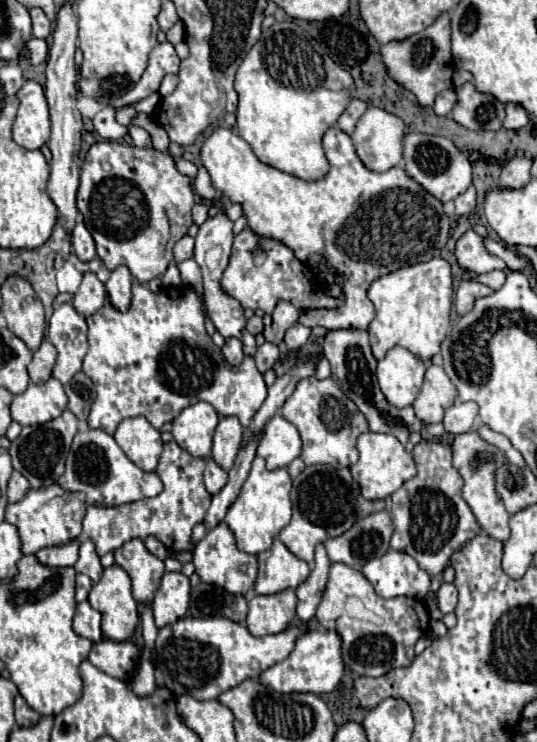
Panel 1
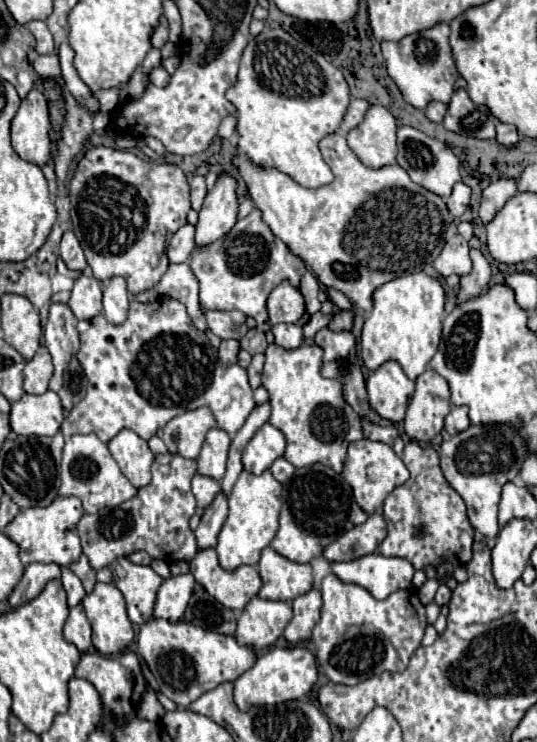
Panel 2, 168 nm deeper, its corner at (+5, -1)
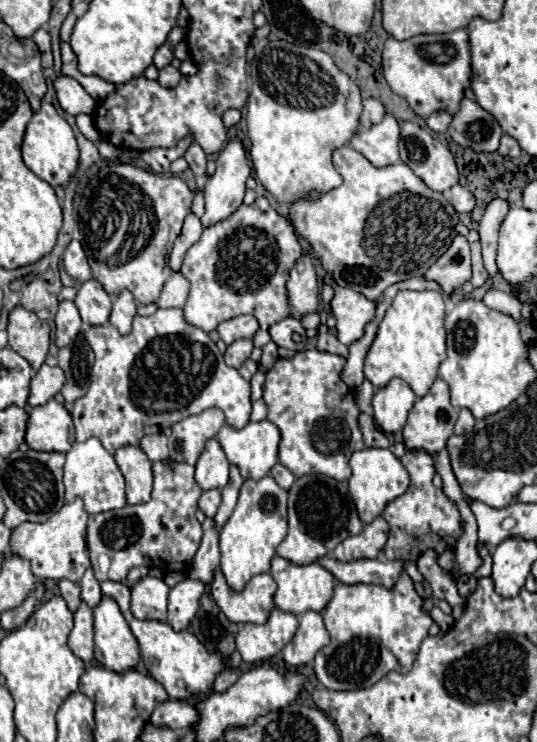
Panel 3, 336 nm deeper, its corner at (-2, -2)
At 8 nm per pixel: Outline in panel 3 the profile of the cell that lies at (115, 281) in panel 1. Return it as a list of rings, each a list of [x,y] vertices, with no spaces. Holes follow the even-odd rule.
[[[122,291],[114,305],[112,305],[112,313],[110,313],[110,323],[120,331],[120,335],[128,335],[132,329],[132,319],[136,315],[136,301],[132,297],[130,291]]]

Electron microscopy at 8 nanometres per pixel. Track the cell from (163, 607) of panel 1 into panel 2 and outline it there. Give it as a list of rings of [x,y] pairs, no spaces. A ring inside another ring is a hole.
[[[191,574],[171,576],[163,580],[157,592],[153,618],[165,618],[169,622],[177,622],[189,604],[193,586],[195,586],[195,578]]]

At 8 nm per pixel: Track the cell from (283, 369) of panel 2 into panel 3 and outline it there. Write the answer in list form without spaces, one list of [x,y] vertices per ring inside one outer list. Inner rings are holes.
[[[310,349],[300,351],[292,359],[278,359],[266,373],[262,399],[268,407],[268,421],[272,421],[282,435],[278,461],[296,477],[320,473],[336,481],[348,481],[348,459],[354,451],[364,449],[354,393],[340,379],[344,363],[346,359],[340,355]]]

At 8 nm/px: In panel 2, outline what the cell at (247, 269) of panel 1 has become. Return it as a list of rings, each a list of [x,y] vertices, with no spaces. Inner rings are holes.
[[[253,208],[247,218],[237,220],[225,238],[207,248],[195,248],[191,260],[191,270],[199,280],[199,298],[203,310],[241,310],[257,322],[263,322],[265,300],[269,292],[285,280],[291,286],[297,286],[303,268],[303,260],[293,256],[289,248],[263,224],[257,208]]]

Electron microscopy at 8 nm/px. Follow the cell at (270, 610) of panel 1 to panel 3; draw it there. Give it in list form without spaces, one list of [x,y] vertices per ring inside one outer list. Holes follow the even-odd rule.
[[[274,609],[264,625],[246,623],[240,627],[236,635],[236,649],[246,663],[268,661],[284,649],[284,645],[294,637],[296,629],[296,615]]]

